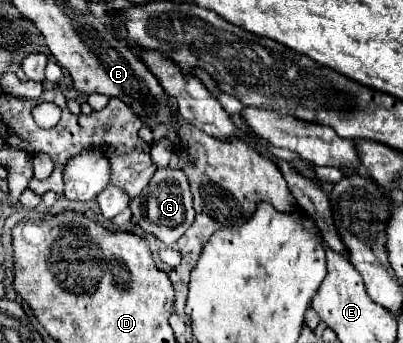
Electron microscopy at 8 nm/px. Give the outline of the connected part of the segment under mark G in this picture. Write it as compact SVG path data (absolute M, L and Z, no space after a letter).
M169 167L157 169L147 189L143 189L139 197L131 199L131 211L133 211L133 217L137 219L137 225L143 231L153 233L165 245L173 245L191 227L191 221L195 217L189 181L185 173L181 169L169 169Z

